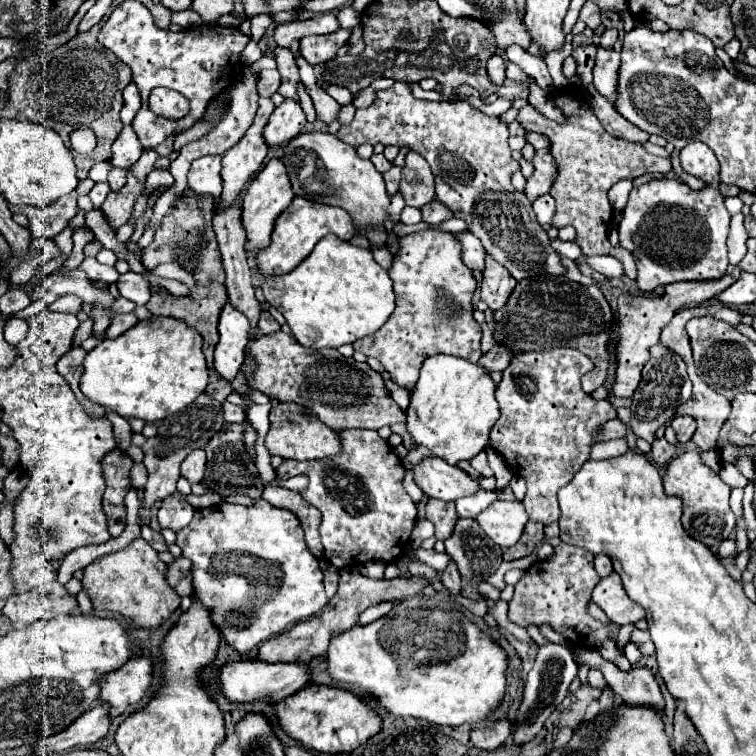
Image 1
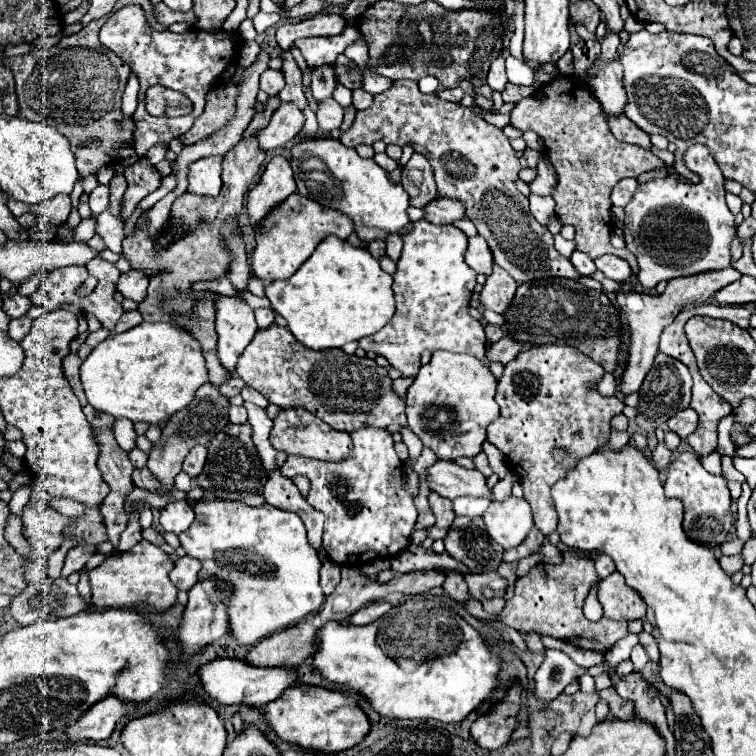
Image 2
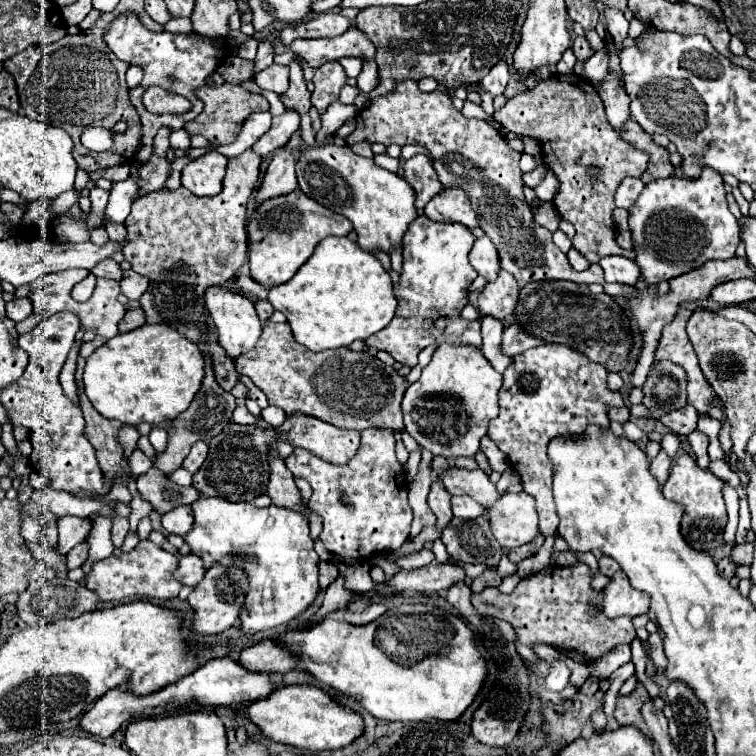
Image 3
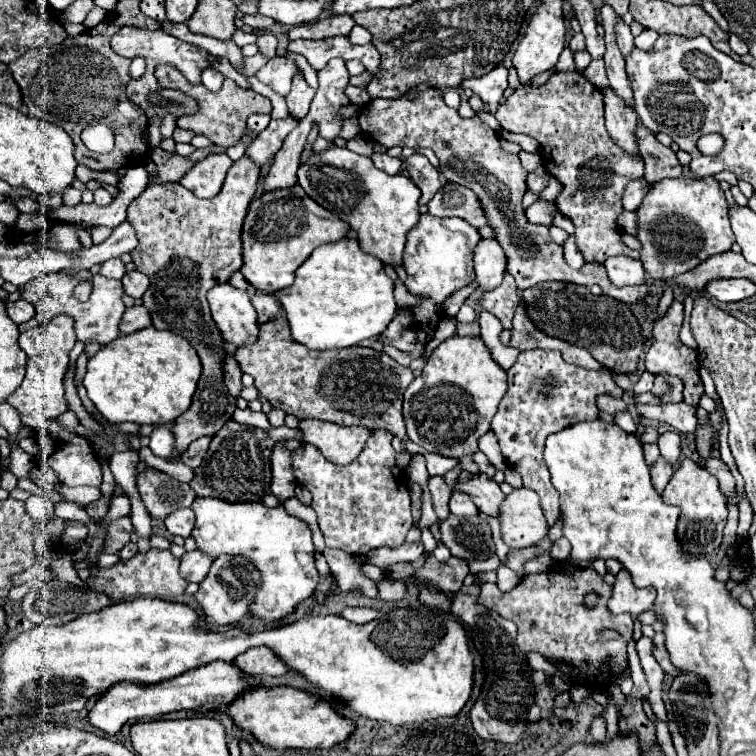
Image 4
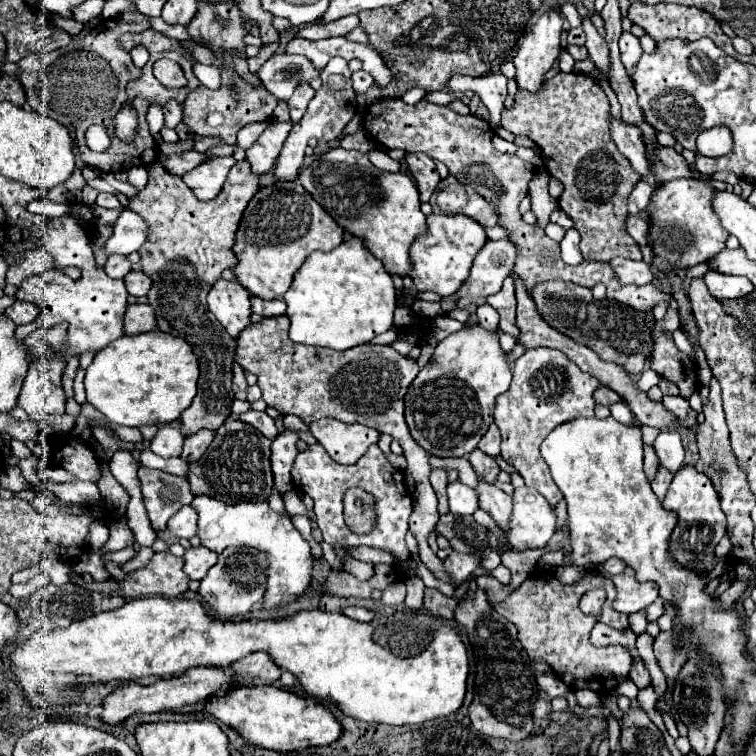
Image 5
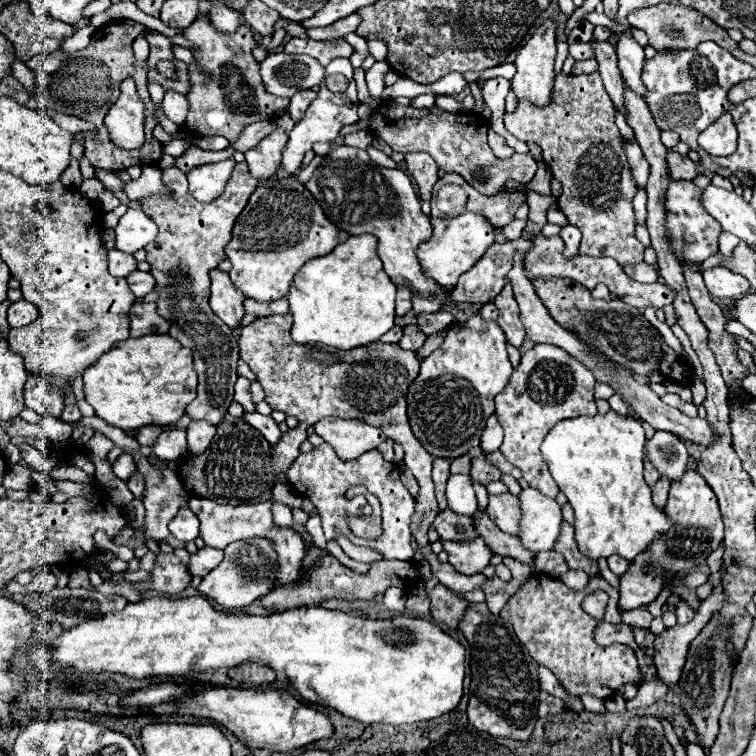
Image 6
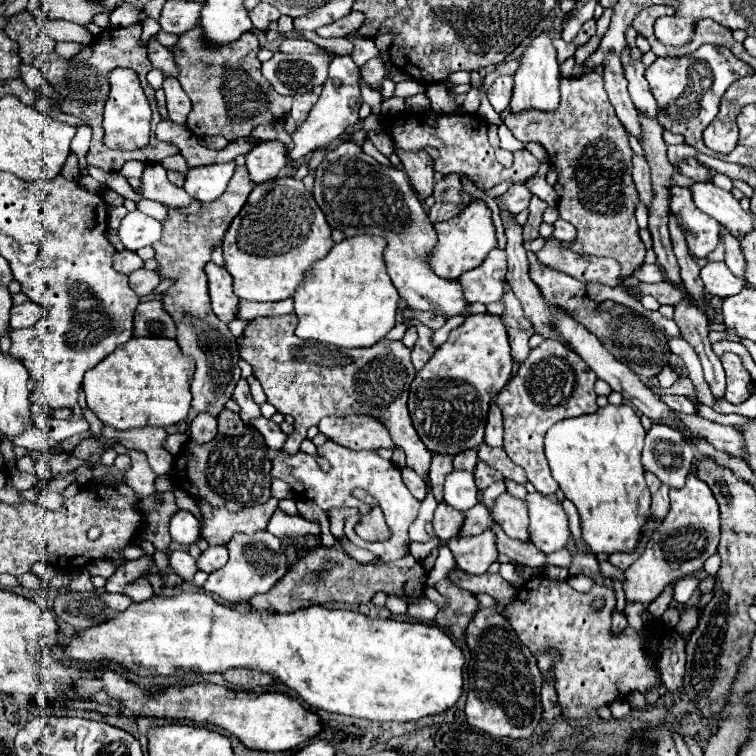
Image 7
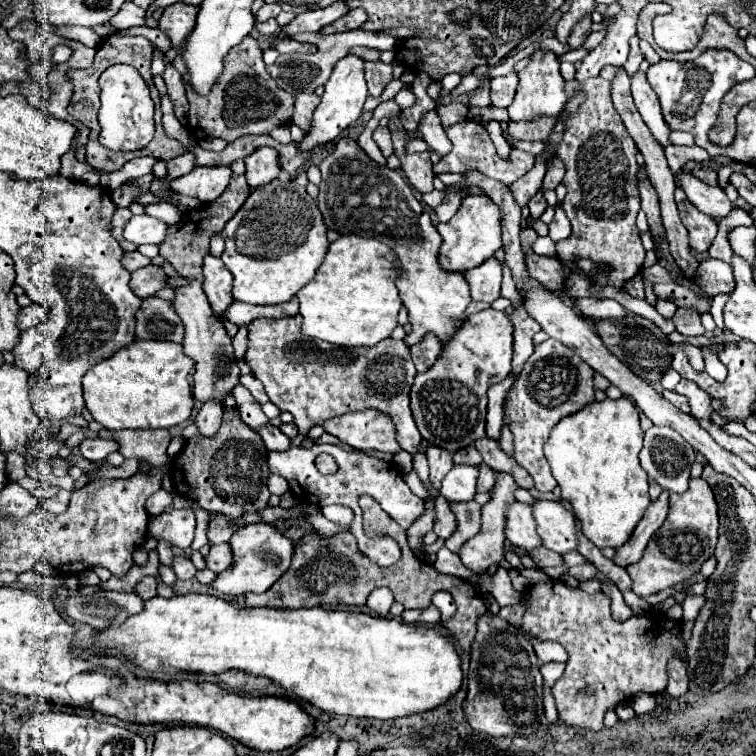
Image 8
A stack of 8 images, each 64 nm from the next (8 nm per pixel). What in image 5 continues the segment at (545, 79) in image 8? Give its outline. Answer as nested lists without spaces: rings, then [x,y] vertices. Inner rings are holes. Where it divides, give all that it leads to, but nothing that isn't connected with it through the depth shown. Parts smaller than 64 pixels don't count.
[[[550,10],[532,26],[530,34],[524,38],[520,50],[514,56],[516,84],[520,90],[540,92],[546,72],[558,58],[560,32],[562,18],[554,10]]]

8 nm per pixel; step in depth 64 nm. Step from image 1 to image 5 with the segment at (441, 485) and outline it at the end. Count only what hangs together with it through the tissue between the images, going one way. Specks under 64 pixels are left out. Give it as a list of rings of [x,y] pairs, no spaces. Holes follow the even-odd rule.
[[[478,482],[476,492],[478,492],[480,508],[488,512],[504,532],[508,532],[508,518],[512,514],[512,496],[504,494],[494,484],[486,484],[486,482]]]

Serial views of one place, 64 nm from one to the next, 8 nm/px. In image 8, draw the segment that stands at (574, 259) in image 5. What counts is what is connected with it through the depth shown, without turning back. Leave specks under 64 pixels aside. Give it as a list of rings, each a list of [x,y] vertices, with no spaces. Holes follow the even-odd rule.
[[[556,204],[554,210],[556,210],[556,216],[554,216],[554,220],[550,222],[550,226],[548,226],[548,228],[550,228],[550,230],[548,230],[548,236],[550,236],[554,242],[558,242],[558,240],[568,238],[572,230],[570,230],[570,220],[568,220],[566,212],[562,210],[562,206]]]

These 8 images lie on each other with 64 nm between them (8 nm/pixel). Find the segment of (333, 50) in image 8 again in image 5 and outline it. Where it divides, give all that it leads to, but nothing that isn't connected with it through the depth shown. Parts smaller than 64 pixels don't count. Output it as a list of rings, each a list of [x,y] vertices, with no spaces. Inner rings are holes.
[[[274,54],[258,70],[258,78],[262,80],[264,88],[280,100],[288,100],[302,82],[310,84],[318,76],[320,72],[306,56],[290,54]]]

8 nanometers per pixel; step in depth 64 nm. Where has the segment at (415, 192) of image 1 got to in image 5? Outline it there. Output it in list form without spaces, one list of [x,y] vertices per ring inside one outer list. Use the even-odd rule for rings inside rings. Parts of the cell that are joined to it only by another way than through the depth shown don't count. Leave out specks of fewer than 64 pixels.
[[[406,154],[406,164],[408,164],[408,170],[420,190],[420,200],[428,202],[440,182],[434,160],[426,154]]]

